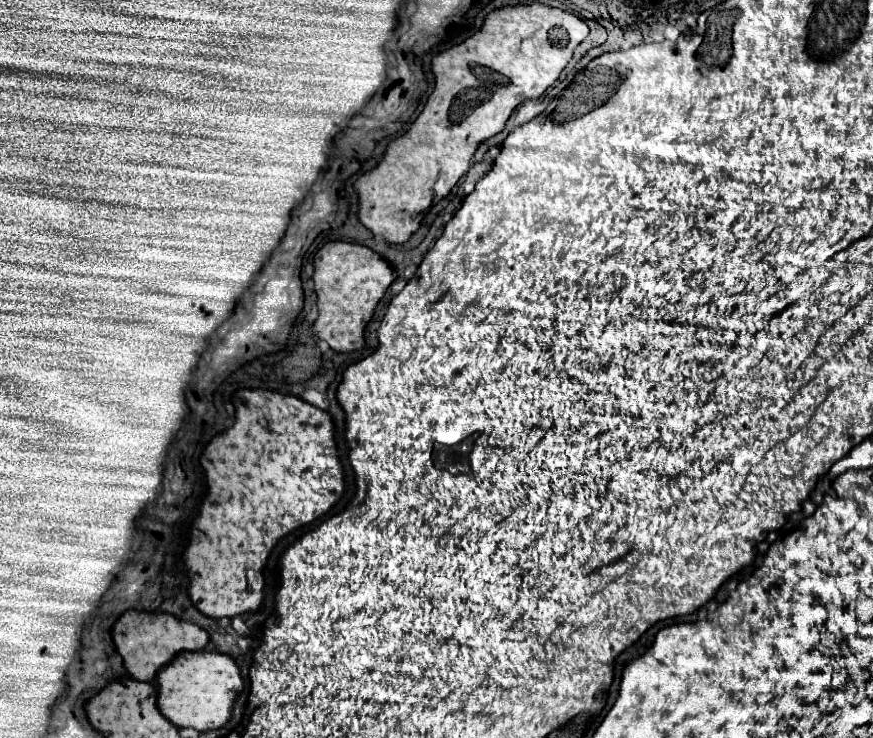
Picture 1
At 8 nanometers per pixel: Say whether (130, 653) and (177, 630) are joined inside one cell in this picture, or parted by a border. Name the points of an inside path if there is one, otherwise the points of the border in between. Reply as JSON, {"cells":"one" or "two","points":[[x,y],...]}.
{"cells":"one","points":[[151,636]]}

